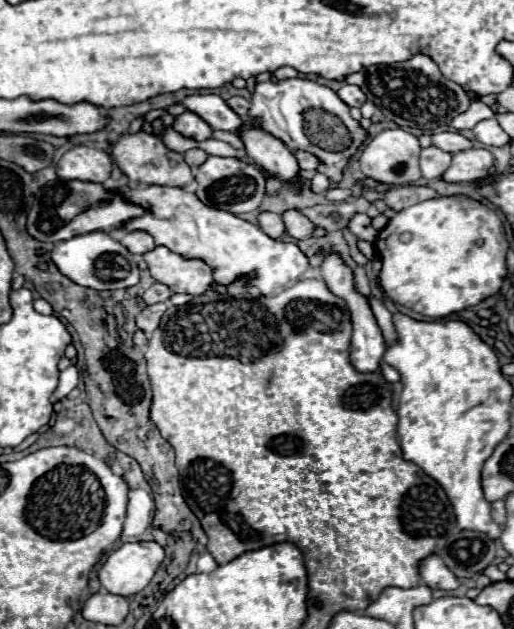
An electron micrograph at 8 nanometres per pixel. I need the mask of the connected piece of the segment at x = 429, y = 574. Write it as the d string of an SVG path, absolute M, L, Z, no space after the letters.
M437 555L423 559L419 565L419 573L421 573L423 583L431 589L453 591L459 587L459 579L445 567L445 563L441 563L441 559Z

